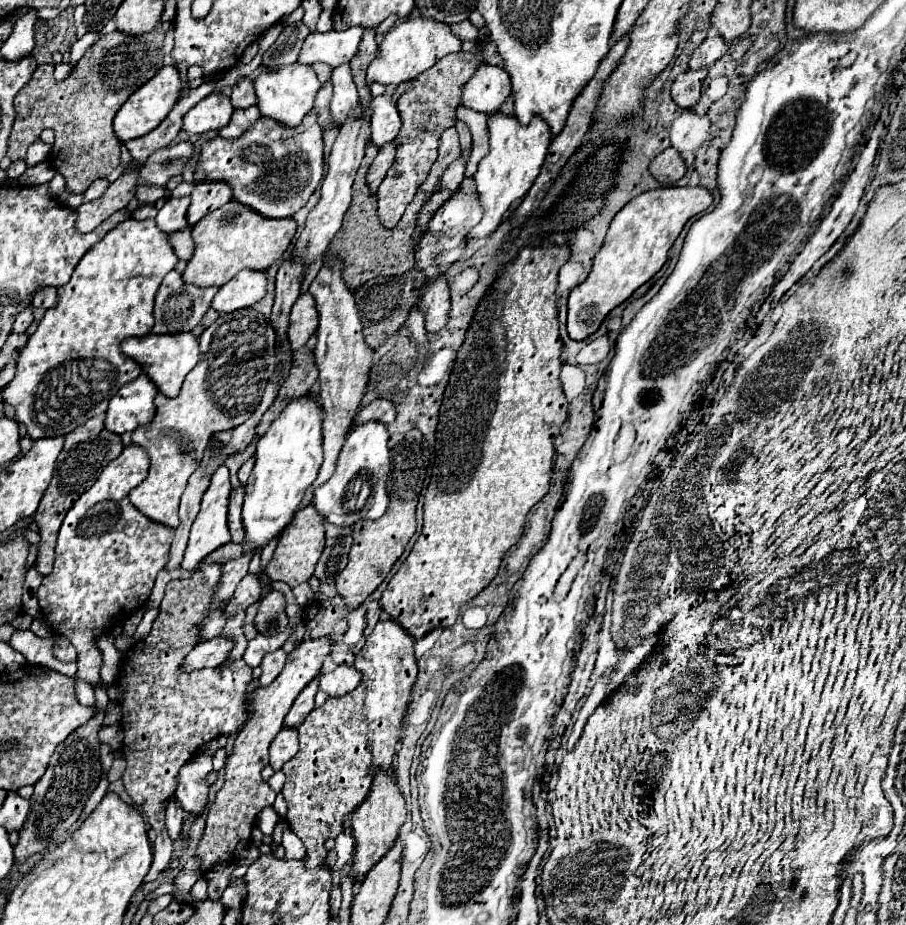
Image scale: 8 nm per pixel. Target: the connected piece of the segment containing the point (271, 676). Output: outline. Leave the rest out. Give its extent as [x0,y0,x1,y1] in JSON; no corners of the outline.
[259,650,285,686]

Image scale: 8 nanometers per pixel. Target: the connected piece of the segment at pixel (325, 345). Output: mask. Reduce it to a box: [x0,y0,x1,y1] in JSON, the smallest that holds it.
[301,258,373,506]

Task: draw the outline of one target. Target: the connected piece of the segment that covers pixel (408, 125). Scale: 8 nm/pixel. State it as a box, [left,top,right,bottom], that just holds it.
[377,40,501,228]

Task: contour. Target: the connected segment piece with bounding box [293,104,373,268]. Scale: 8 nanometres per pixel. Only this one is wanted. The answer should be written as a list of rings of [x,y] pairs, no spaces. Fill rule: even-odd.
[[[357,104],[357,110],[353,110],[353,118],[349,118],[349,122],[343,128],[339,128],[339,136],[337,136],[337,140],[333,144],[333,150],[331,150],[331,156],[329,156],[329,170],[327,170],[327,176],[323,178],[321,200],[311,210],[311,214],[307,216],[305,230],[301,232],[301,236],[299,236],[297,244],[295,244],[295,250],[293,250],[295,260],[303,260],[305,268],[311,266],[311,262],[315,258],[325,256],[325,250],[327,250],[329,242],[333,240],[333,236],[341,228],[343,214],[347,212],[347,208],[351,204],[351,186],[353,186],[355,174],[357,174],[357,170],[361,166],[361,160],[365,156],[365,146],[367,146],[369,130],[371,130],[371,126],[369,126],[371,112],[373,112],[371,106],[367,106],[363,110],[363,106]]]

